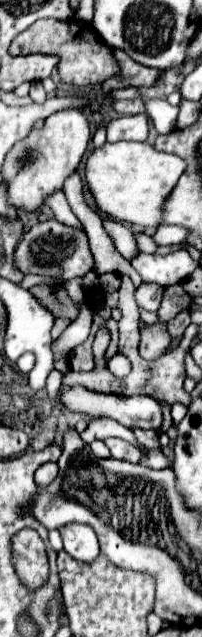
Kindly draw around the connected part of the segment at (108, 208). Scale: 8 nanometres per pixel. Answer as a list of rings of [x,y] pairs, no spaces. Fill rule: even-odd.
[[[118,141],[94,149],[86,163],[86,185],[108,217],[142,227],[158,227],[162,225],[164,203],[184,171],[186,163],[178,155],[162,153],[148,143]]]

